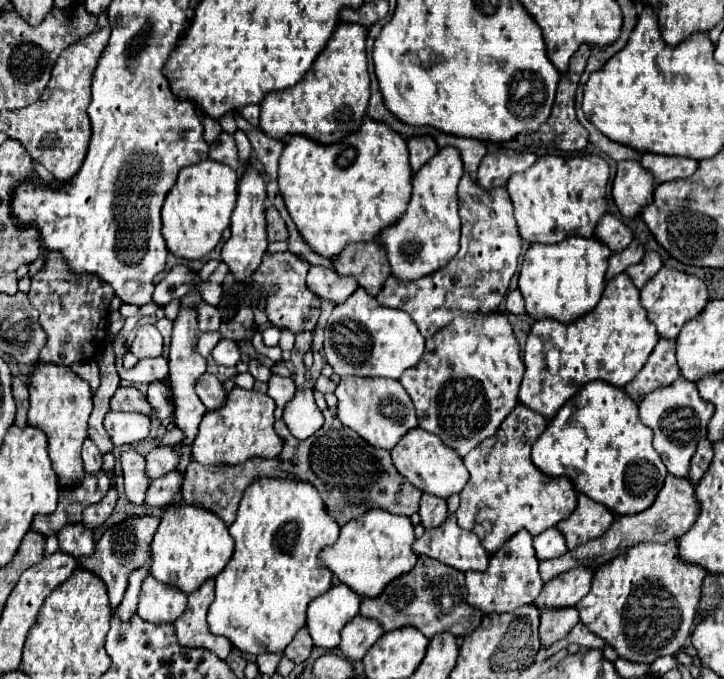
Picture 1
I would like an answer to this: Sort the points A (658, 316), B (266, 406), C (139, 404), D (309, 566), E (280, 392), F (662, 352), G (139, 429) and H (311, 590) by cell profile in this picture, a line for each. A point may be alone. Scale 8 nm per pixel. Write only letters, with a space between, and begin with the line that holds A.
A
B
C
D H
E
F
G

